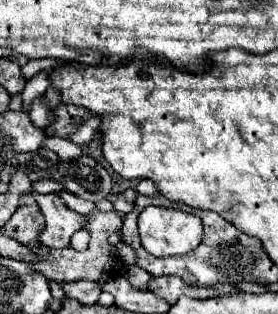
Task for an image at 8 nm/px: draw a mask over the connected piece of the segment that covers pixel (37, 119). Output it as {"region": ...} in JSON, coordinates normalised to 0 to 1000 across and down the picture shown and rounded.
{"region":[[[133,312],[119,325],[104,369],[112,369],[112,382],[119,382],[119,395],[133,408],[169,408],[169,395],[183,389],[183,363],[176,363],[176,344],[169,344],[169,331],[162,331],[155,312]]]}

